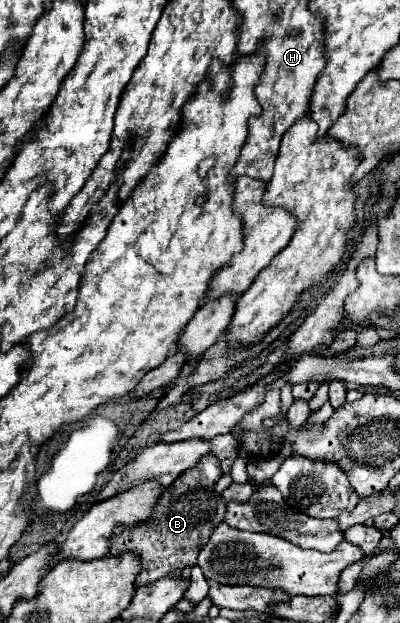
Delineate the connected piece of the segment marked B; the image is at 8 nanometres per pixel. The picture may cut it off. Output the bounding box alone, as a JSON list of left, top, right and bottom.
[110,454,226,586]

